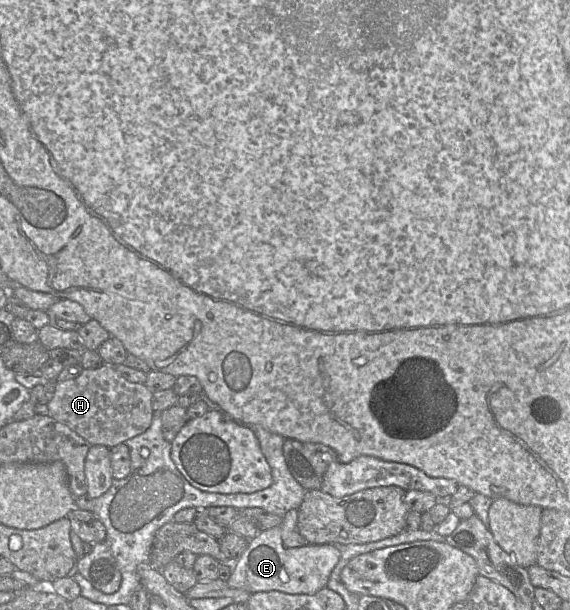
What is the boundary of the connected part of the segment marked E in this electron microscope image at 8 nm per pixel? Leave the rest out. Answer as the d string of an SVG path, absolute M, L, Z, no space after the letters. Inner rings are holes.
M291 509L284 515L279 526L259 531L241 557L233 563L229 586L251 594L272 590L287 594L314 594L325 587L340 559L340 550L334 544L308 543L302 547L286 547L282 531L297 529L297 522L298 509Z

